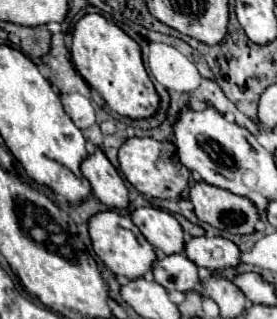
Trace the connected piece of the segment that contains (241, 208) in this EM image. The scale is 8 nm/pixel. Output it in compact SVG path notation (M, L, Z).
M197 181L191 187L189 199L195 207L195 215L215 229L229 231L231 235L255 231L259 217L255 205L247 197L235 195L205 181Z

